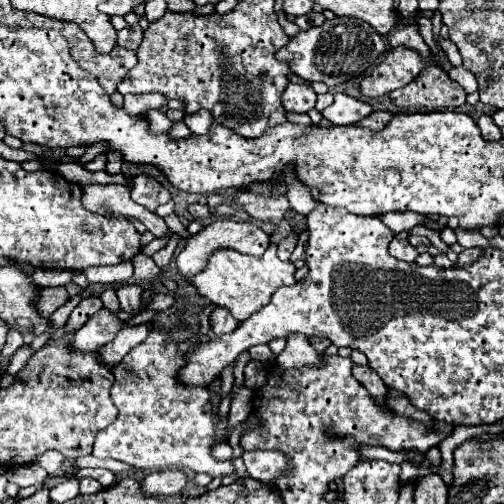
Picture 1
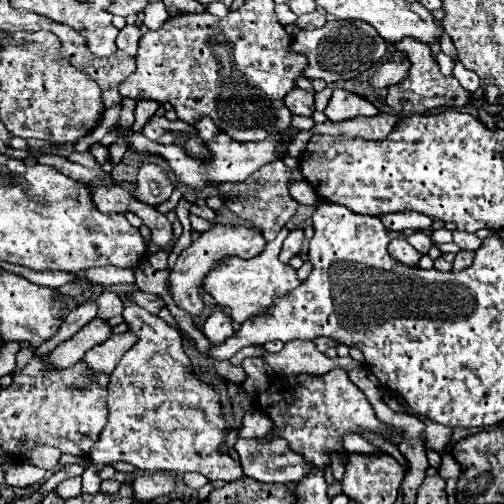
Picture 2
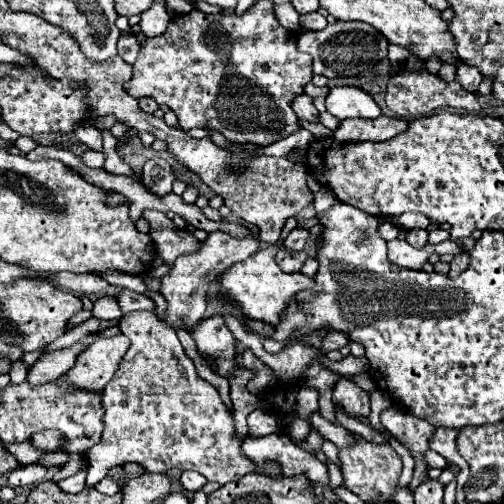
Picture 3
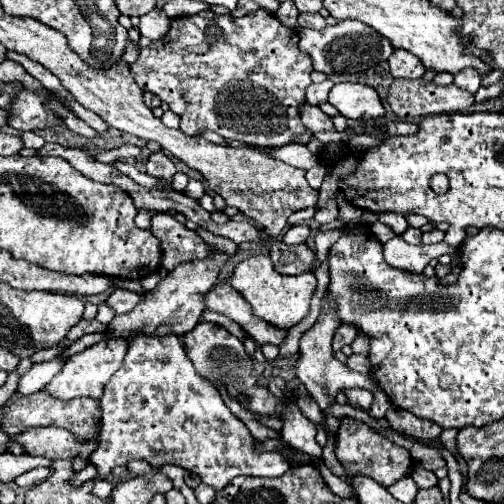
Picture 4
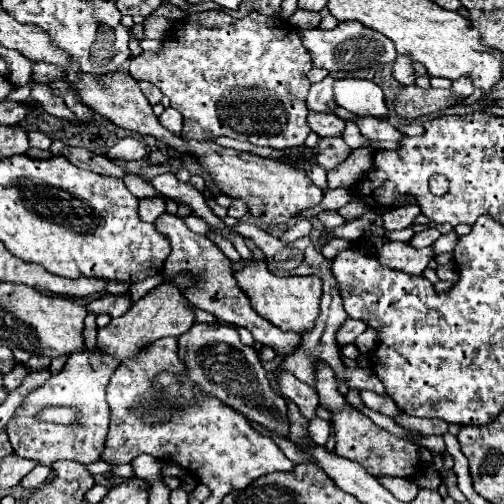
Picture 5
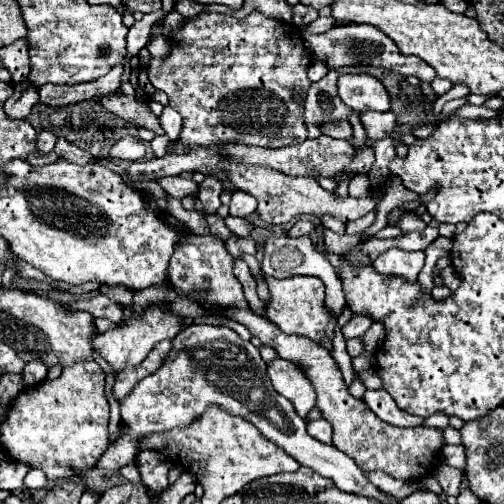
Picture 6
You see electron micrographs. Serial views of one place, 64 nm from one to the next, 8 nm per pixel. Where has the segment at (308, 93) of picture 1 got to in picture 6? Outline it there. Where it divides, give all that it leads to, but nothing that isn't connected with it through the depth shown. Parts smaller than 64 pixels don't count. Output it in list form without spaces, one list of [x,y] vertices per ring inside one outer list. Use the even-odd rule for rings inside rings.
[[[340,120],[340,122],[330,122],[322,128],[322,132],[326,136],[332,136],[332,138],[342,138],[342,140],[350,140],[352,138],[352,126],[348,120]]]

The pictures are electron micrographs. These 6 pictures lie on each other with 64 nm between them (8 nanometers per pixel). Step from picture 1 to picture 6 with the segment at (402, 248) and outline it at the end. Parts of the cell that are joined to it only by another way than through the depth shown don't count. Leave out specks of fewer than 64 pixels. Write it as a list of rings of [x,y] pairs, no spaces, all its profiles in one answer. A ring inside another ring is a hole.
[[[392,248],[378,256],[372,266],[376,272],[384,276],[396,276],[408,282],[416,282],[422,266],[424,266],[424,252],[404,252],[398,248]]]

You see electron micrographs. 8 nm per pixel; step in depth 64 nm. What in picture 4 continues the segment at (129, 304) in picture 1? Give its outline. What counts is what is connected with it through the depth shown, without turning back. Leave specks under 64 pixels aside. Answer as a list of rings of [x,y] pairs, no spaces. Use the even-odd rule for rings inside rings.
[[[134,336],[120,370],[104,388],[100,408],[100,446],[92,454],[90,462],[98,468],[98,478],[108,474],[114,466],[126,466],[126,462],[130,460],[146,460],[154,468],[160,468],[164,464],[182,466],[188,472],[198,474],[202,482],[212,486],[214,490],[224,490],[238,476],[282,476],[290,468],[288,460],[278,450],[260,450],[260,442],[252,438],[246,424],[228,410],[228,406],[220,398],[220,392],[212,384],[196,376],[194,366],[184,354],[184,348],[176,336]]]

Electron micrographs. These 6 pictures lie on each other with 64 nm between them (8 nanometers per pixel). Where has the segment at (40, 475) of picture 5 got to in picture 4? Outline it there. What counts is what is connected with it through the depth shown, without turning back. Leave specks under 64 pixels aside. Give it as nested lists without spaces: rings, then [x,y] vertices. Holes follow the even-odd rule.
[[[34,468],[34,470],[18,476],[16,484],[22,486],[22,488],[32,488],[32,486],[44,482],[48,478],[48,474],[50,474],[50,468]]]

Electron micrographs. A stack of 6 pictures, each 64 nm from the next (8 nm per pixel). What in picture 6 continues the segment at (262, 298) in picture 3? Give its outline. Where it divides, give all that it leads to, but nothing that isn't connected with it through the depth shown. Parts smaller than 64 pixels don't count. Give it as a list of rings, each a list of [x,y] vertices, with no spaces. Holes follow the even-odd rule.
[[[264,276],[270,286],[270,304],[266,306],[268,320],[274,322],[286,334],[308,336],[314,342],[328,338],[334,340],[336,334],[336,316],[324,306],[324,282],[314,276],[290,276],[286,280],[276,280]]]

